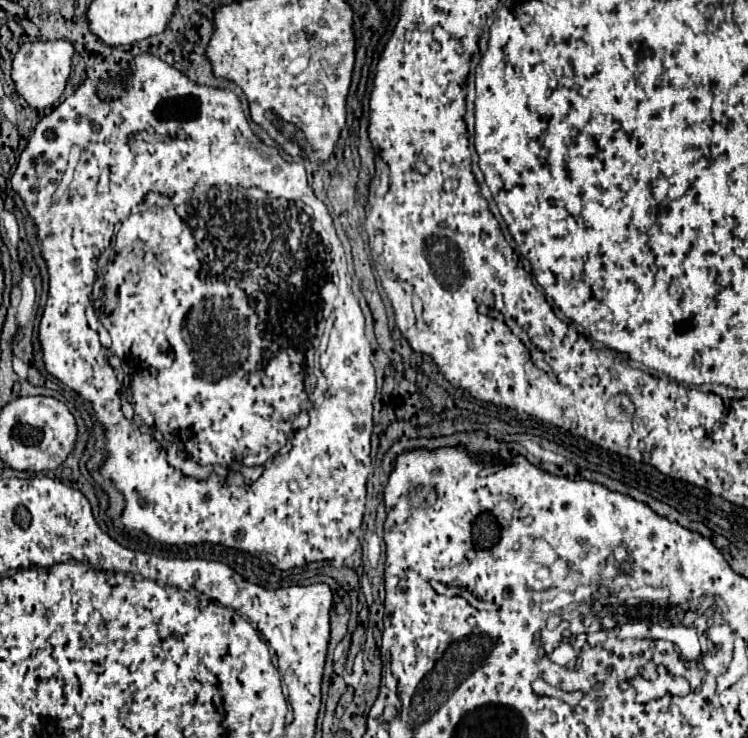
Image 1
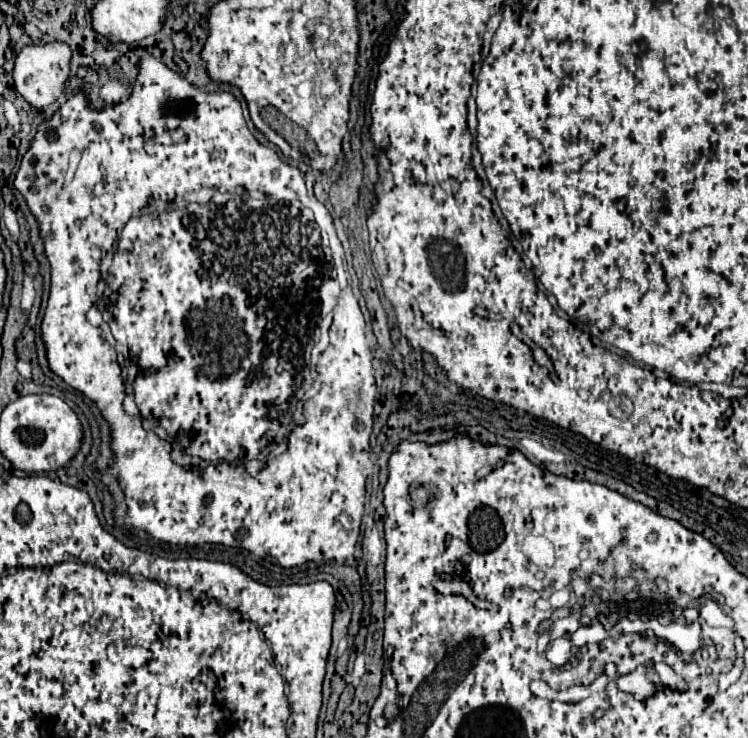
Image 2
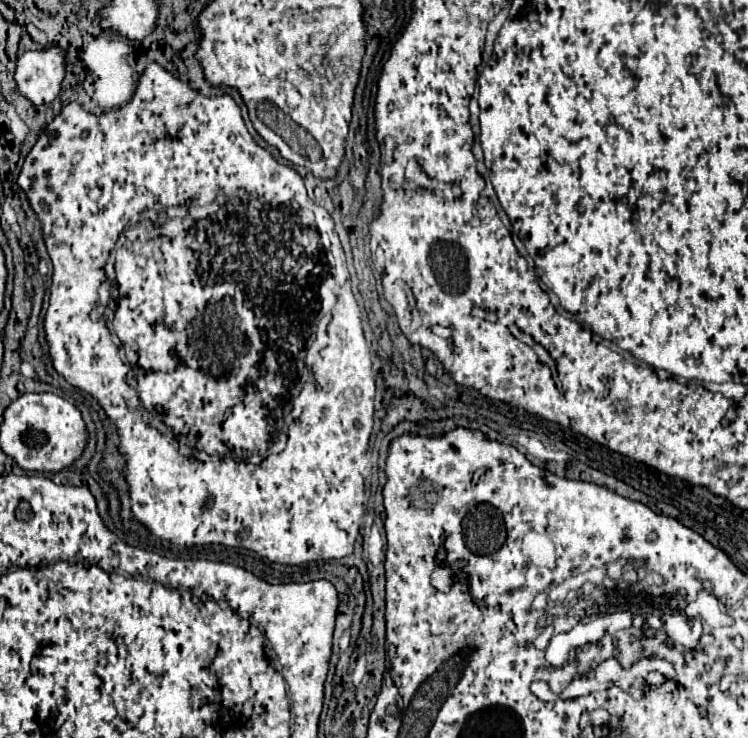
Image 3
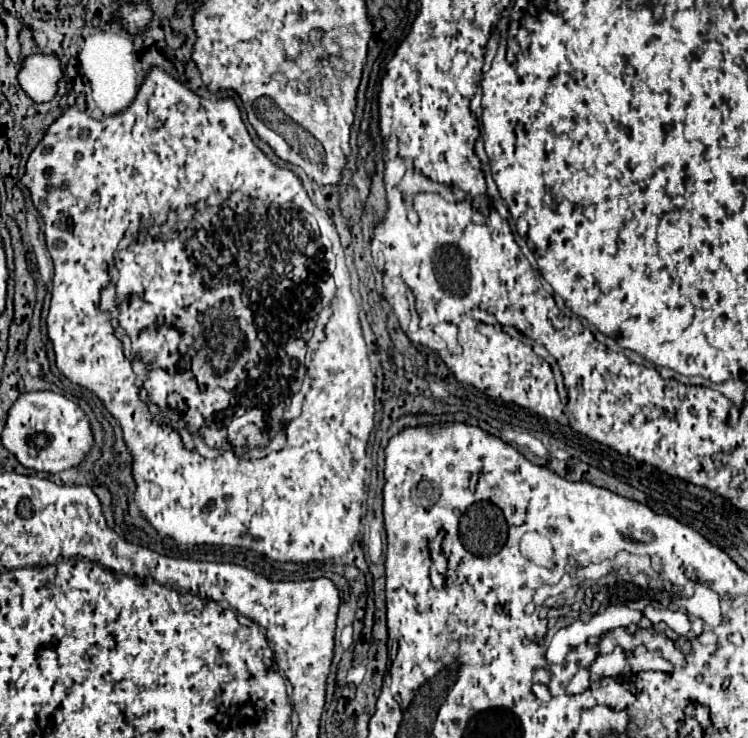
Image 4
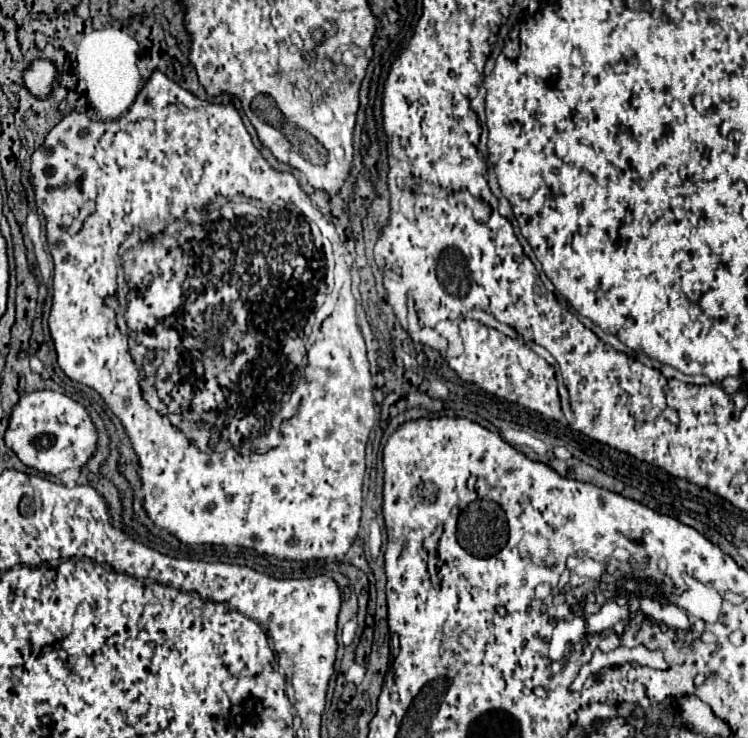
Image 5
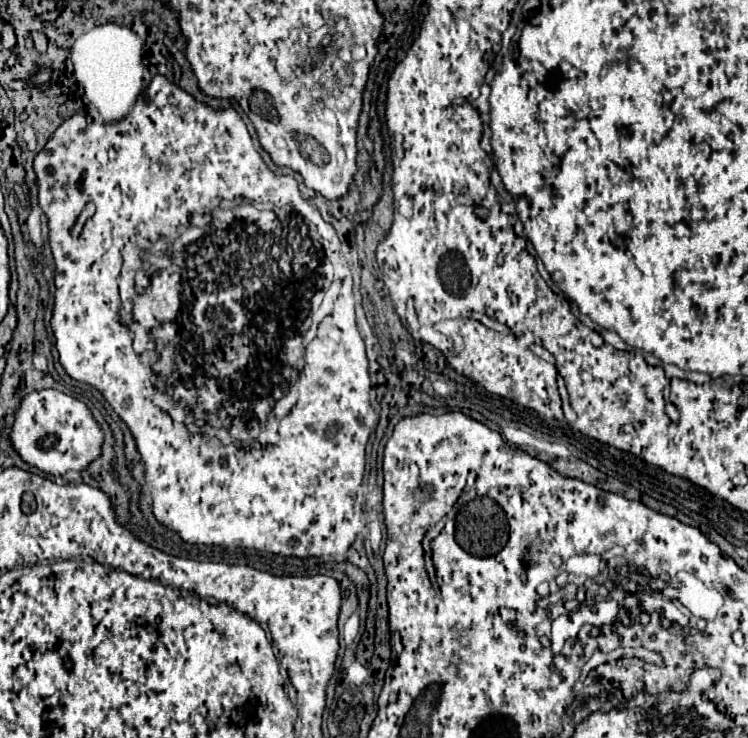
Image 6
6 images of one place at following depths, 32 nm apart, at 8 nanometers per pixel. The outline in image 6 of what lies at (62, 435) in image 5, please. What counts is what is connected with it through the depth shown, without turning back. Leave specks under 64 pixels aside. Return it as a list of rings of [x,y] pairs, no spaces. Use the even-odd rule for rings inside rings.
[[[36,390],[22,398],[20,408],[16,410],[10,442],[28,464],[46,474],[64,476],[70,470],[86,470],[96,458],[102,456],[104,432],[82,400],[58,390]]]

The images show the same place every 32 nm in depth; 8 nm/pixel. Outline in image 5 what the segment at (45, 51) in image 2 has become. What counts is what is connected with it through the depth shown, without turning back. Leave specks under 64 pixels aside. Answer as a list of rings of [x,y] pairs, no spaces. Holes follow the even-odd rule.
[[[34,60],[30,68],[24,72],[24,86],[38,98],[46,98],[52,90],[52,80],[56,76],[56,68],[48,60]]]

